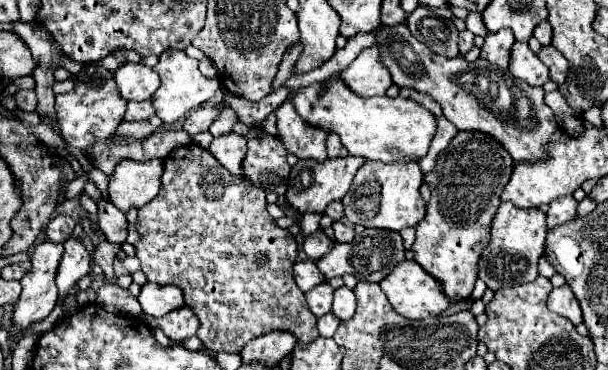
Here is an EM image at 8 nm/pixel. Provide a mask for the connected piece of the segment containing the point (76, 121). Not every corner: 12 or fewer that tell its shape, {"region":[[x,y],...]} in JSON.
{"region":[[91,64],[55,96],[61,136],[85,150],[125,114],[111,70]]}

